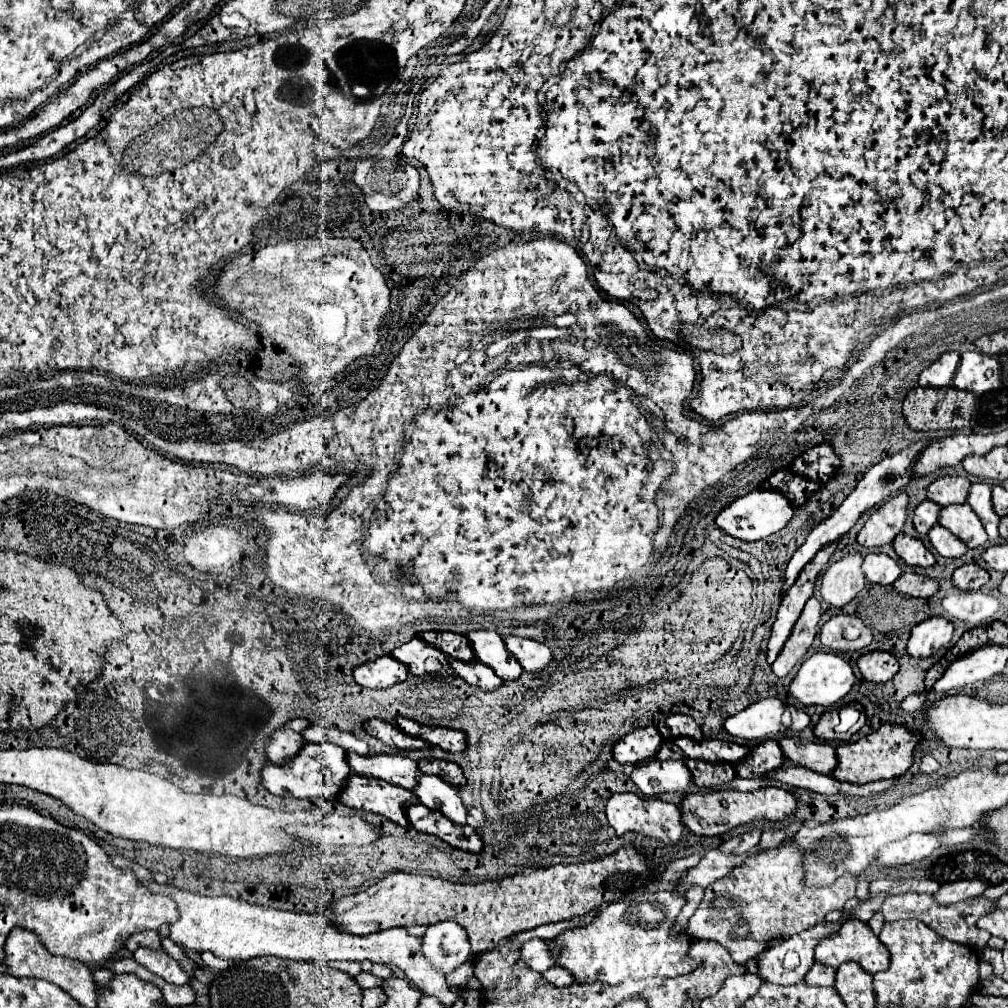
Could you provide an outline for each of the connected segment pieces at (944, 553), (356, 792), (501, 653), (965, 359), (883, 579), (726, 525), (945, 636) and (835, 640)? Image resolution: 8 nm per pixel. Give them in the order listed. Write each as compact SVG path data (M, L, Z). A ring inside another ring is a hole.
M935 525L927 535L929 535L931 545L939 551L941 557L955 559L955 557L961 557L967 551L967 545L961 539L957 539L953 533L949 533L945 527L941 527L941 525Z
M357 775L349 777L345 789L341 789L337 799L347 807L379 813L401 827L407 825L405 805L417 801L413 793L405 789L397 789L397 785L389 785L387 781L381 779L373 781L373 777L357 777Z
M471 631L471 633L467 633L467 639L471 643L475 657L481 663L489 665L497 673L497 677L501 677L503 681L517 679L523 673L517 659L509 657L509 651L507 651L499 633L495 633L495 631Z
M979 351L961 353L957 373L953 377L953 387L971 393L989 393L1001 387L1001 367L995 357Z
M871 553L863 561L863 573L865 573L865 577L871 583L877 583L877 585L893 585L903 571L899 569L899 565L891 557Z
M755 489L747 493L745 497L739 497L733 503L729 503L715 517L715 523L719 529L723 529L731 537L737 537L741 541L759 541L781 531L789 523L791 517L793 517L793 507L783 493L773 491L773 489Z
M929 617L911 629L907 653L917 659L931 657L937 649L947 645L951 637L953 637L951 621L947 621L945 617Z
M835 615L831 617L823 627L821 627L821 643L833 651L839 651L839 653L845 653L845 651L859 651L863 647L867 647L871 641L873 641L873 635L871 635L871 629L865 627L865 623L859 619L859 617L853 617L853 615ZM847 625L855 625L861 629L861 637L857 641L847 641L843 639L843 627Z

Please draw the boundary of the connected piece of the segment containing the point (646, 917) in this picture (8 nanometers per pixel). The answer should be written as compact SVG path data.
M649 891L631 901L611 903L595 915L589 927L569 929L555 939L557 945L563 945L563 949L555 953L555 965L569 969L577 983L603 981L609 985L619 985L627 977L677 977L689 973L701 965L701 959L689 957L693 937L685 931L671 933L685 903L685 897L675 891Z

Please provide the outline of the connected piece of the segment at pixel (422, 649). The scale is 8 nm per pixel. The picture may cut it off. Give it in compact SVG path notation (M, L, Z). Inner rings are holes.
M413 637L409 643L393 649L391 657L407 665L413 675L449 671L447 655L443 655L439 649L433 649L433 645L425 645L425 641L421 641L419 637Z

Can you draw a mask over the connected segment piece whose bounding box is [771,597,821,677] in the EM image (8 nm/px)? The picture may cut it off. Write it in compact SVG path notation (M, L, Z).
M811 597L799 617L799 621L795 623L791 637L787 639L783 651L779 653L777 661L771 665L773 673L777 677L785 677L789 675L789 671L795 667L795 663L807 653L807 649L811 647L815 633L817 633L817 623L821 619L821 605L815 597Z

